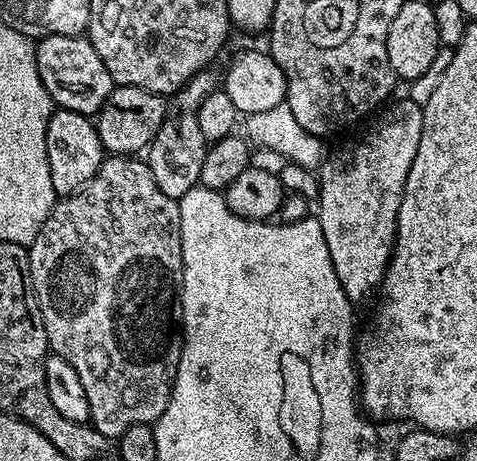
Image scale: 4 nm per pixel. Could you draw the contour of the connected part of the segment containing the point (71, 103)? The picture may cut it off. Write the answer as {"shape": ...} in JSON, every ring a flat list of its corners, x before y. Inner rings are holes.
{"shape":[[86,37,38,39,35,59,37,72,56,107,88,116,98,115,103,109,113,83,101,56,97,56,93,44]]}

